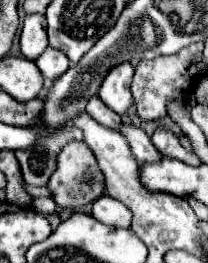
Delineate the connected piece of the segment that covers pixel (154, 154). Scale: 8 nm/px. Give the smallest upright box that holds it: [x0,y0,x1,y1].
[120,125,164,165]

